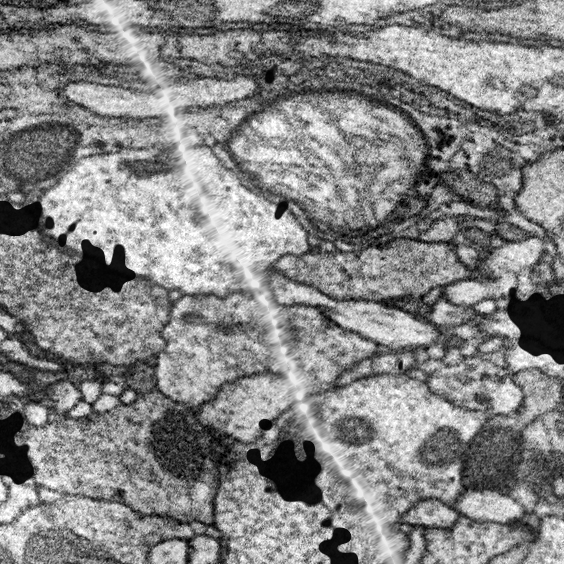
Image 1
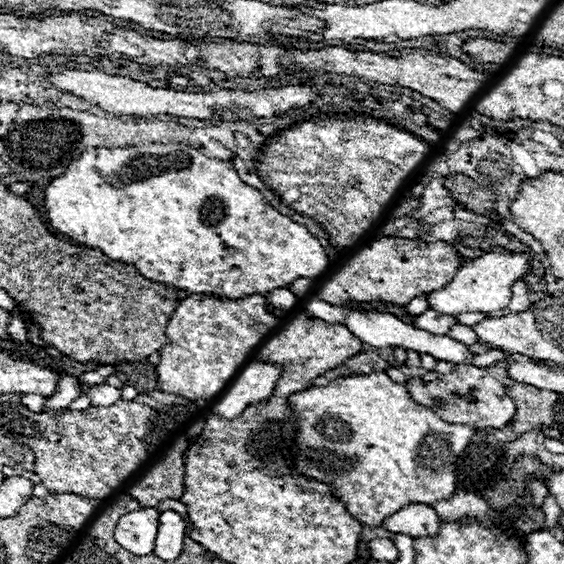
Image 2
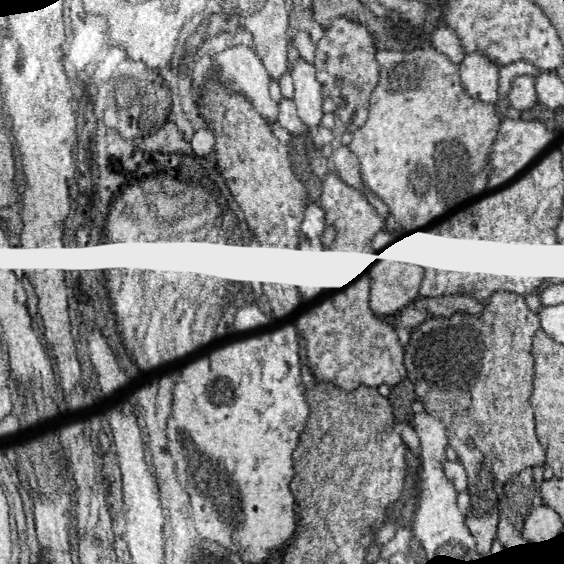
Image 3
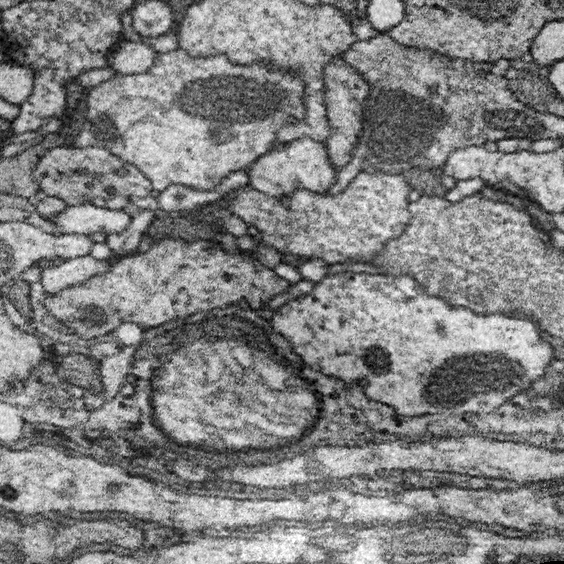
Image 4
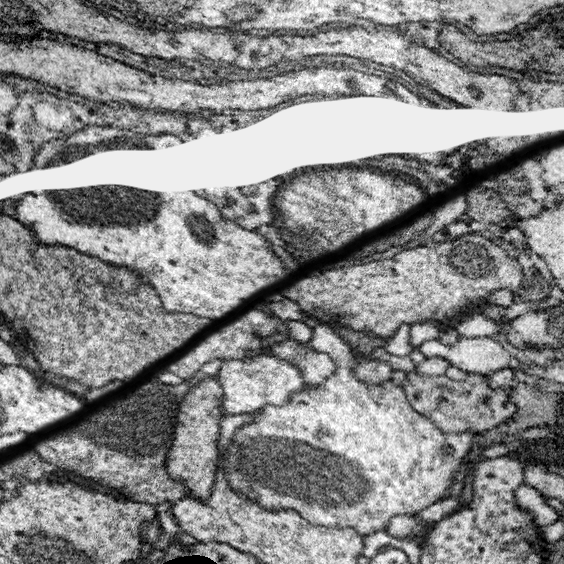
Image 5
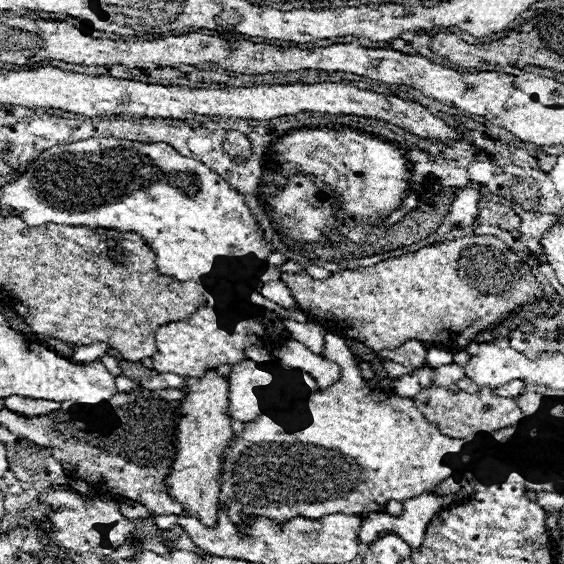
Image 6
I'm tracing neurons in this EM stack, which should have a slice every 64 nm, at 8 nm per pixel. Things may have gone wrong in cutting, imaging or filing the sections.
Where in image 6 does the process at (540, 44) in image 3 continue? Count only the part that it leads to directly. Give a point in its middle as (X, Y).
(494, 546)

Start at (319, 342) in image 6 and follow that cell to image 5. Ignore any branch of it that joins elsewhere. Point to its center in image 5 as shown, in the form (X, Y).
(300, 332)

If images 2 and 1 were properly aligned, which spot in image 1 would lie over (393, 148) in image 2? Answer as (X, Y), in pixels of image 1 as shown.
(368, 125)

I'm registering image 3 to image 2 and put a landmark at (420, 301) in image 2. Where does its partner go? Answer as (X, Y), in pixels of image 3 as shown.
(272, 128)

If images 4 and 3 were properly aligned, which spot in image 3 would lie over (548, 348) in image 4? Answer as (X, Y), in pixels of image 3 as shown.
(272, 563)

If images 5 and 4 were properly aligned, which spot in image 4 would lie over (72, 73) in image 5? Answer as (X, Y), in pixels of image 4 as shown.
(506, 452)

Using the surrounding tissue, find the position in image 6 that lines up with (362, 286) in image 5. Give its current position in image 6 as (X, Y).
(370, 288)

